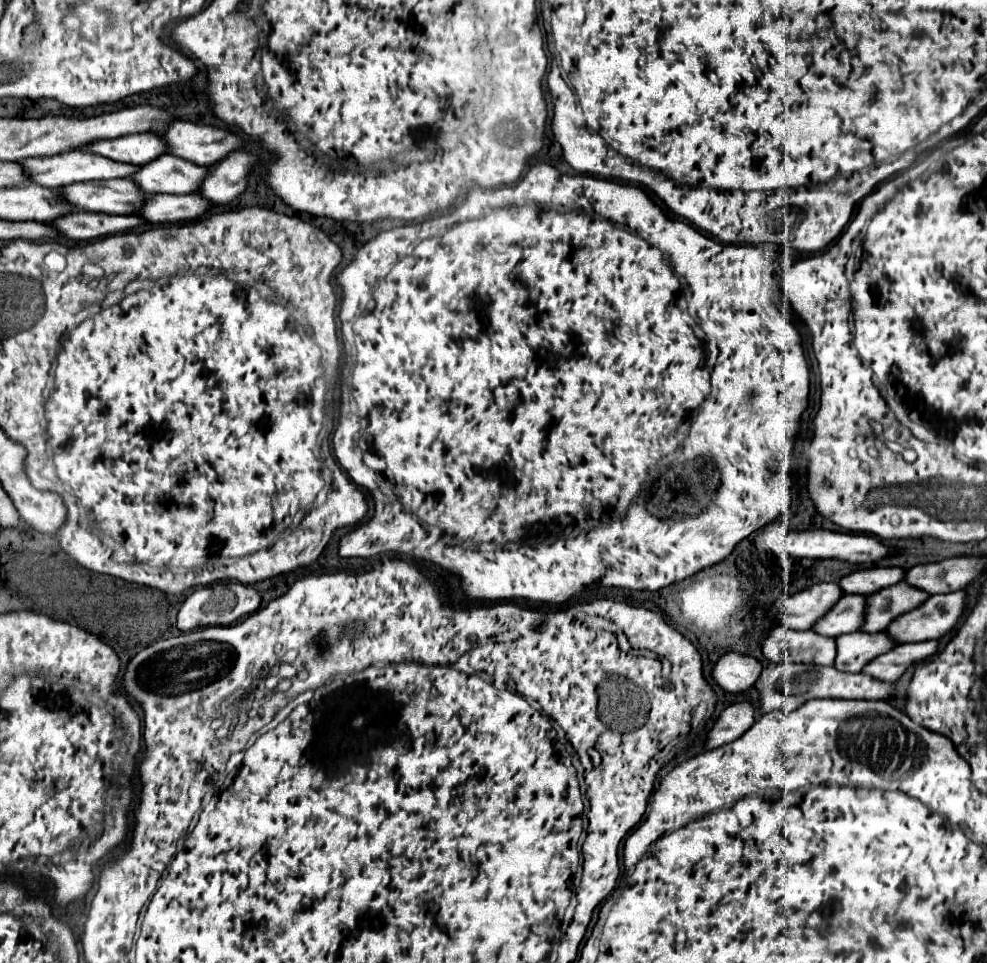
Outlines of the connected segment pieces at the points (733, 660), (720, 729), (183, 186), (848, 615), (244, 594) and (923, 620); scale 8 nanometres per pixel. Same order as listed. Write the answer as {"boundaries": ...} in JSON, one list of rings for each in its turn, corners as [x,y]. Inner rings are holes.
{"boundaries":[[[[730,651],[718,659],[718,663],[714,665],[712,677],[724,691],[742,693],[756,683],[756,679],[760,677],[760,671],[762,671],[760,661],[756,661],[750,655]]],[[[746,701],[734,703],[718,715],[716,723],[706,735],[704,749],[716,749],[720,745],[732,743],[734,739],[744,735],[744,731],[748,731],[752,725],[754,725],[754,707]]],[[[160,155],[152,163],[140,165],[136,173],[132,173],[132,181],[144,193],[194,193],[196,183],[200,183],[200,175],[204,175],[202,167],[194,163],[186,163],[184,159],[176,159],[174,155]]],[[[844,595],[824,617],[812,627],[814,633],[824,637],[838,637],[860,629],[864,617],[864,595]]],[[[216,583],[210,587],[196,589],[188,599],[182,603],[176,619],[176,627],[180,631],[194,631],[198,627],[210,627],[210,625],[232,625],[240,617],[254,613],[260,607],[260,595],[250,585],[242,583]]],[[[964,591],[930,595],[920,607],[896,617],[886,633],[898,645],[940,639],[958,623],[964,603]]]]}

